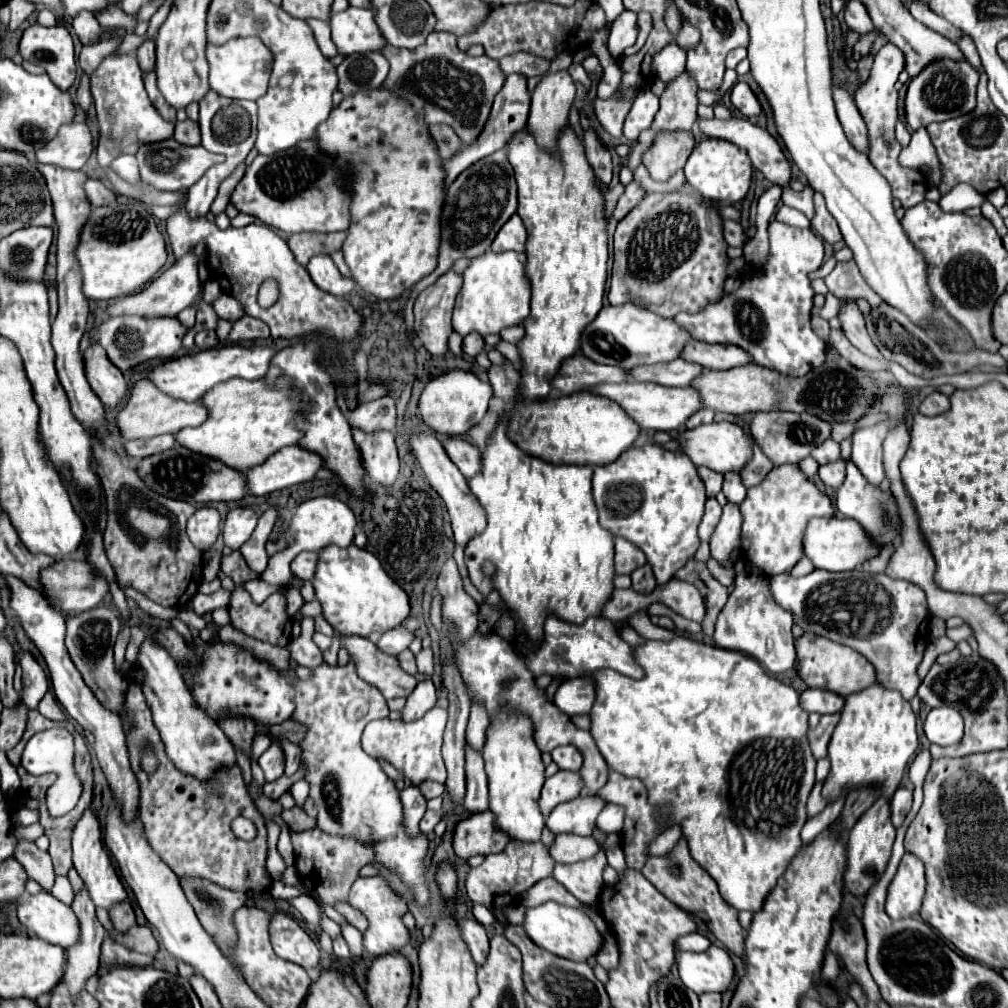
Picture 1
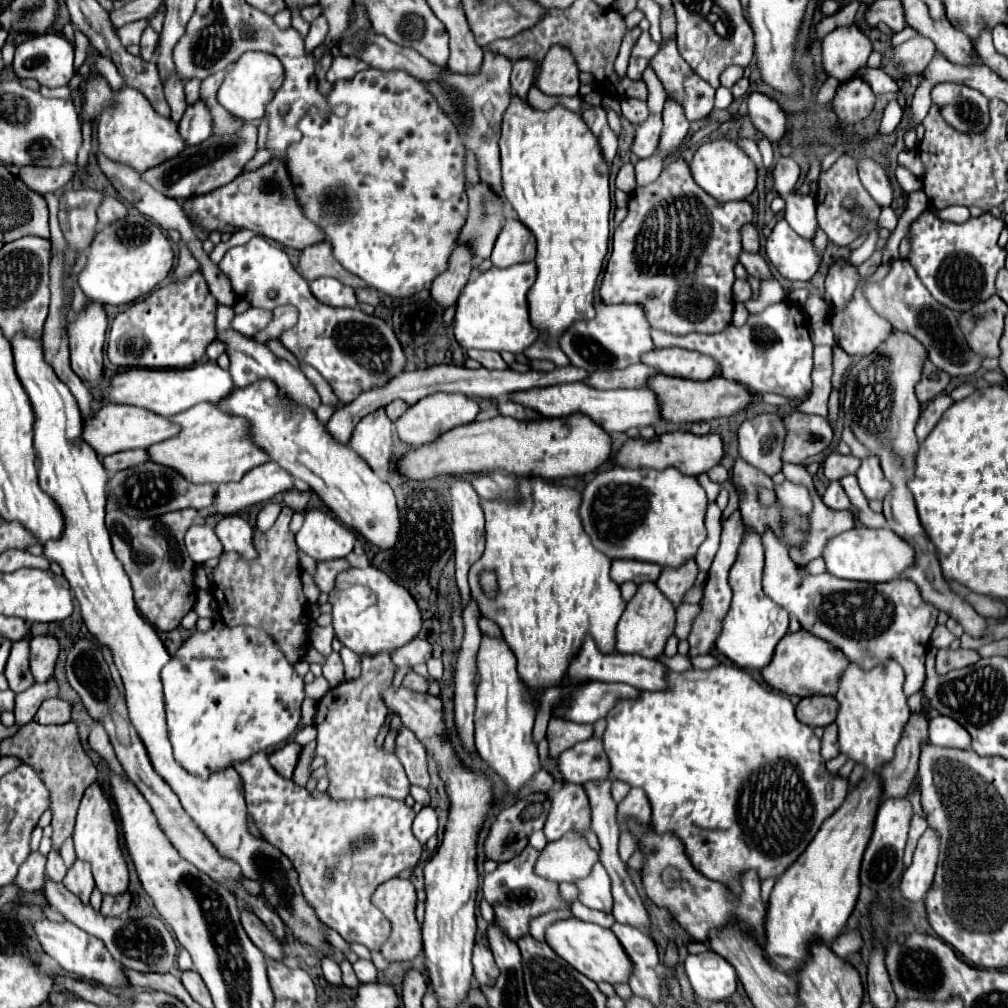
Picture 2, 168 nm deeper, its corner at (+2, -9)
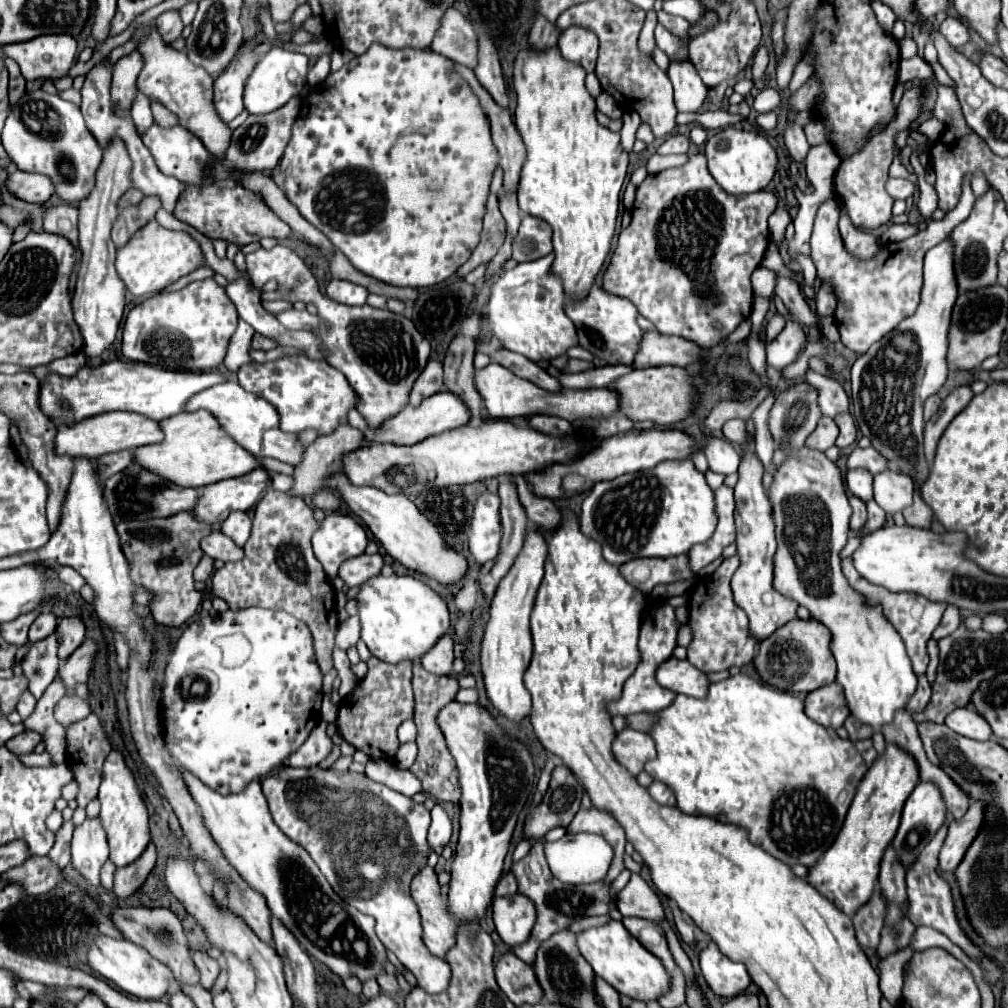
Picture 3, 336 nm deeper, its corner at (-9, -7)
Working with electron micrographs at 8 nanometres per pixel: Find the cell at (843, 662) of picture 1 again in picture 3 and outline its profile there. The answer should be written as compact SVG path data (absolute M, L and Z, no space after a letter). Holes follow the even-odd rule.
M794 619L790 621L790 625L784 625L782 629L778 629L774 637L768 637L766 641L762 641L762 645L758 645L760 649L754 663L760 677L768 685L778 687L782 691L792 691L792 693L798 693L798 691L810 693L836 679L836 663L830 651L830 641L832 641L832 633L820 621Z

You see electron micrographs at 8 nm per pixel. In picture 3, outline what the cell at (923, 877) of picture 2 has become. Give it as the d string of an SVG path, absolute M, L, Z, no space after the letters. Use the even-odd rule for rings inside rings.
M970 805L970 809L964 813L964 817L954 819L948 825L946 841L938 855L938 869L942 873L954 871L958 867L958 861L962 861L962 853L966 853L966 845L974 839L974 833L978 833L978 825L982 823L982 805Z

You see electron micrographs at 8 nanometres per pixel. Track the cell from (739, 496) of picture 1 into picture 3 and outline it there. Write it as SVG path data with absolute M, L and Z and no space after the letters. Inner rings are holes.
M712 439L706 447L704 447L708 465L714 473L722 473L722 475L730 475L738 471L740 465L740 453L736 451L734 445L730 445L728 441L722 439Z

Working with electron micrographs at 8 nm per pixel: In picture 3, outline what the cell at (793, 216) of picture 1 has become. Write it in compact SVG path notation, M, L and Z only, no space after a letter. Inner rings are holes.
M966 181L966 185L962 187L962 201L956 205L956 209L946 213L942 221L928 221L928 227L924 231L918 231L916 235L900 243L884 245L878 251L878 257L874 257L874 261L866 261L866 265L858 265L858 261L854 261L854 257L850 257L850 253L846 253L842 245L842 237L838 233L840 211L834 199L828 199L818 207L810 239L810 257L818 269L818 279L832 281L832 287L838 297L834 319L840 331L840 339L848 349L856 351L858 355L866 353L870 345L890 333L890 329L894 329L902 319L916 313L922 289L922 257L926 249L944 241L946 233L950 233L950 229L954 229L970 215L974 203L976 197L970 189L970 183Z

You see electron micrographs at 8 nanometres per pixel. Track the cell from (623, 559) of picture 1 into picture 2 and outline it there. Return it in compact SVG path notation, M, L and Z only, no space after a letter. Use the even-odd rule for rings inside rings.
M615 559L611 563L611 579L615 583L645 583L645 581L657 581L661 575L661 567L655 567L655 563L633 561L633 559Z

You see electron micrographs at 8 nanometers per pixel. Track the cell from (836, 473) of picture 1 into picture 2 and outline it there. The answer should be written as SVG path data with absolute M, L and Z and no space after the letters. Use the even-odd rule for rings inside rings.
M833 481L833 483L827 487L827 491L825 491L825 495L823 495L823 503L825 503L829 509L837 509L837 511L851 507L851 503L849 503L843 487L839 485L839 481Z

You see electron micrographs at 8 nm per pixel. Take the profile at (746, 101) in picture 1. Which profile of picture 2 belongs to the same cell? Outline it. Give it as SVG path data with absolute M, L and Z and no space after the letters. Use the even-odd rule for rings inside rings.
M763 93L749 95L749 119L771 143L779 143L787 133L787 113Z

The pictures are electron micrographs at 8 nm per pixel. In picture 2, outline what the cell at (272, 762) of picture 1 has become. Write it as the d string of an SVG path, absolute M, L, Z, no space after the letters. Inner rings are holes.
M287 743L281 751L275 751L269 755L269 763L275 767L275 771L279 775L283 775L285 779L291 779L293 777L293 769L299 761L299 755L301 755L301 745L297 743Z

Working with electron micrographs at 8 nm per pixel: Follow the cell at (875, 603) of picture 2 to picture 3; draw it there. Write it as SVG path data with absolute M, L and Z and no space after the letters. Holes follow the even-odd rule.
M842 559L842 573L844 577L848 579L848 583L852 585L854 591L858 591L864 601L870 605L870 607L876 607L880 605L882 611L884 611L884 617L894 625L894 629L900 633L900 637L904 639L906 647L908 647L908 653L910 653L910 659L914 663L914 673L916 677L922 677L926 675L926 667L928 667L928 651L926 651L926 643L930 641L932 637L932 631L940 625L942 621L942 613L944 609L948 607L948 603L944 601L928 601L926 597L918 595L918 593L894 593L894 591L888 591L884 587L878 587L878 585L872 585L870 581L862 579L862 575L858 575L858 571L854 569L852 561L850 559Z

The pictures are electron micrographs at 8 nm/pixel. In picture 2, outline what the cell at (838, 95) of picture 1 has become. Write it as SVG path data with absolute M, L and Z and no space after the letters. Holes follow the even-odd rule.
M857 157L859 161L859 177L867 193L881 205L891 205L893 202L893 191L891 191L891 181L885 173L885 169L875 163L869 157Z

